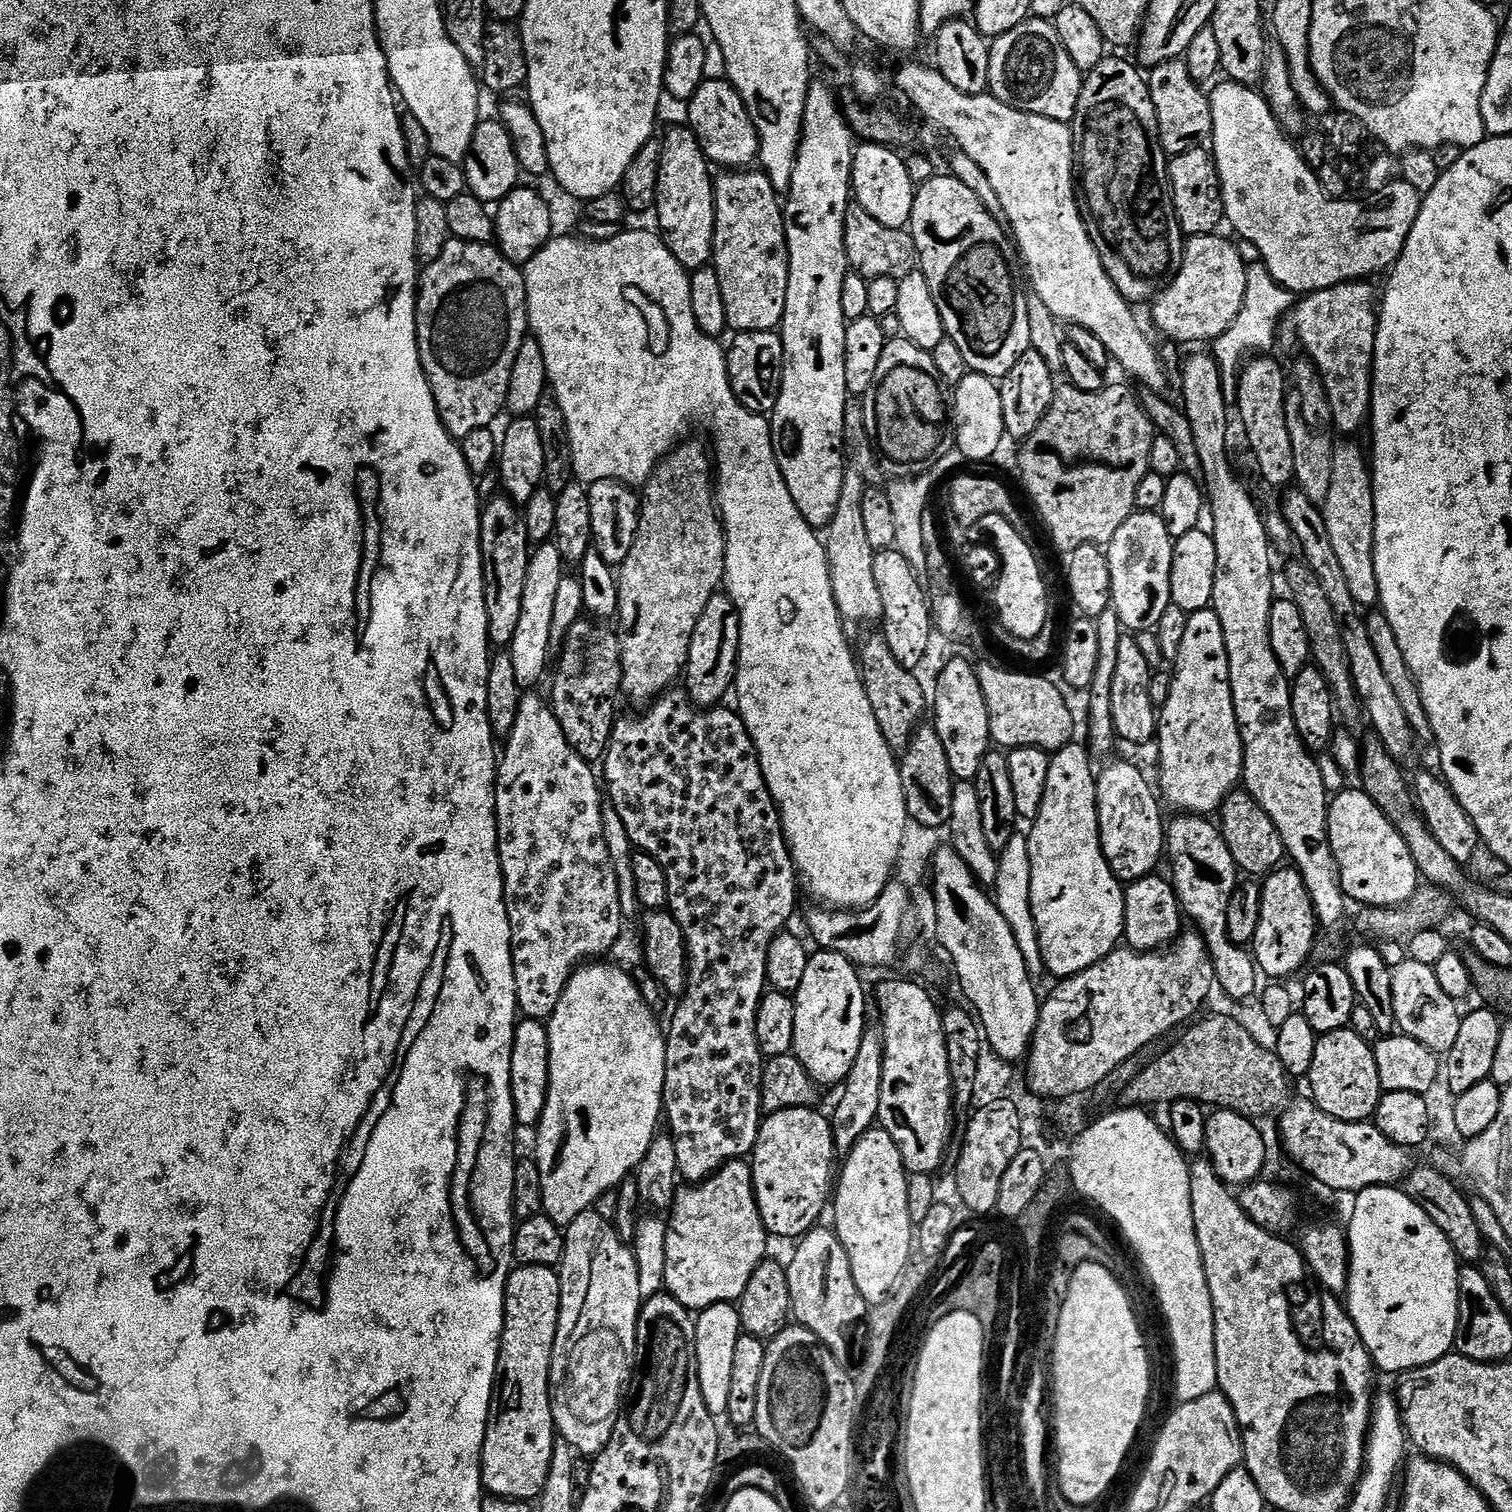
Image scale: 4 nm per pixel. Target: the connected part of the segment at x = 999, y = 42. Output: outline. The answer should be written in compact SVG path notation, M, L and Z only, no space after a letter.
M1024 20L990 44L988 86L992 95L1023 112L1070 122L1076 113L1082 73L1066 54L1051 20Z

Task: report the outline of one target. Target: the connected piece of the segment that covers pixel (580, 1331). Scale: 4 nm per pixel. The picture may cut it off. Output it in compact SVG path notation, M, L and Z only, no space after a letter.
M591 1208L583 1211L582 1214L578 1214L577 1218L574 1218L574 1222L565 1227L563 1235L563 1254L558 1265L558 1271L560 1273L559 1324L555 1334L555 1344L552 1352L552 1378L548 1381L548 1397L552 1400L552 1413L554 1414L558 1436L565 1439L570 1447L579 1453L581 1457L584 1455L588 1456L587 1458L595 1458L610 1442L610 1438L614 1434L614 1426L618 1422L618 1418L622 1415L622 1409L626 1404L626 1397L629 1395L630 1389L634 1384L636 1374L637 1322L644 1299L640 1294L639 1268L637 1268L636 1255L629 1245L623 1243L617 1234L613 1221L604 1218Z

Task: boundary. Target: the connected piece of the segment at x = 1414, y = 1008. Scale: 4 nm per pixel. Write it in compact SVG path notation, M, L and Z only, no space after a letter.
M1407 958L1401 965L1391 969L1391 973L1393 984L1393 1009L1396 1011L1396 1024L1398 1025L1399 1031L1405 1036L1422 1042L1422 1046L1426 1046L1431 1052L1447 1054L1454 1046L1455 1039L1458 1038L1462 1012L1456 1009L1459 1008L1457 1001L1452 1000L1450 994L1446 994L1446 990L1442 990L1442 986L1438 986L1435 967L1422 965L1420 962Z

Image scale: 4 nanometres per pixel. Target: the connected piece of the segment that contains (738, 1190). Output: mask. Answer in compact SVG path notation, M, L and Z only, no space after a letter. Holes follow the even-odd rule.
M747 1159L730 1160L708 1179L681 1187L666 1220L668 1233L665 1244L664 1288L667 1295L674 1297L680 1305L689 1310L703 1310L715 1304L739 1301L760 1263L757 1260L698 1260L698 1218L700 1222L718 1222L718 1226L724 1226L720 1230L714 1230L716 1224L704 1224L702 1234L716 1234L720 1240L724 1236L732 1236L732 1232L742 1230L742 1234L748 1236L744 1240L748 1240L746 1244L750 1246L754 1244L750 1236L754 1236L756 1232L758 1217L760 1211L756 1205L756 1191L752 1185L752 1166ZM704 1204L708 1204L708 1208L702 1208Z

